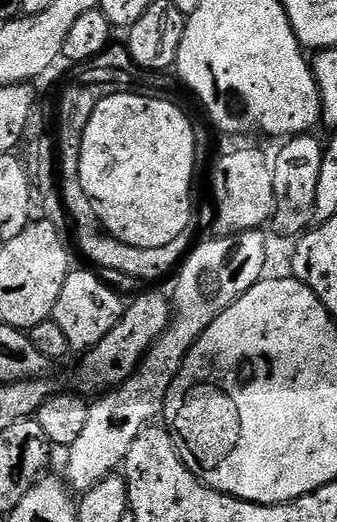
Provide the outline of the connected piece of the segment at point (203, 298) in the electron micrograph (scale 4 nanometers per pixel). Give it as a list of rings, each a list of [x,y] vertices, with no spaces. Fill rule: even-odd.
[[[253,229],[243,233],[234,233],[231,236],[218,237],[217,240],[209,240],[197,245],[185,258],[180,270],[179,278],[175,284],[173,296],[171,295],[172,312],[170,322],[163,335],[157,339],[145,356],[142,357],[140,366],[121,384],[120,387],[112,389],[98,397],[90,405],[87,423],[79,434],[79,439],[73,442],[67,449],[67,464],[65,466],[65,482],[72,490],[84,494],[87,489],[95,487],[105,476],[112,475],[126,458],[127,450],[131,443],[144,431],[157,417],[162,415],[166,396],[169,393],[175,377],[185,360],[185,356],[193,348],[195,341],[206,332],[207,326],[211,324],[227,308],[233,305],[242,294],[246,293],[251,286],[261,280],[263,265],[265,261],[265,235],[260,229]]]

